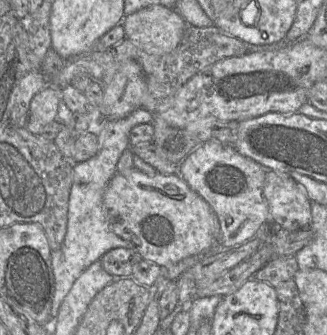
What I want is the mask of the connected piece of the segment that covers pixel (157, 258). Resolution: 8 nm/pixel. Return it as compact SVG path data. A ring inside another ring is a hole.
M133 168L127 174L116 172L104 193L104 209L111 230L122 239L131 242L141 259L164 267L180 260L208 252L213 245L214 211L208 202L192 190L179 174L148 175Z

